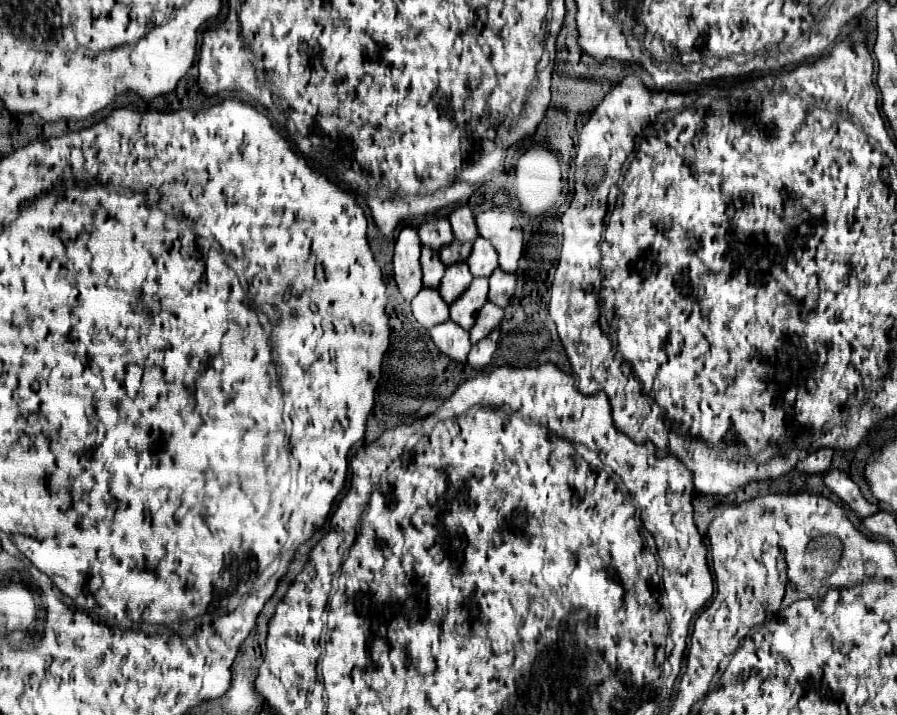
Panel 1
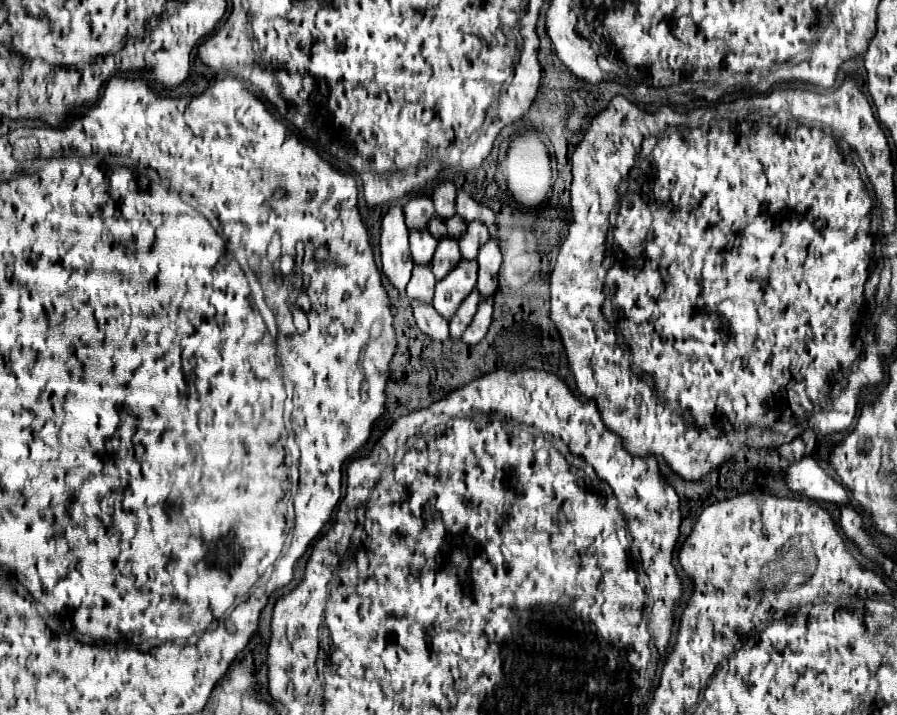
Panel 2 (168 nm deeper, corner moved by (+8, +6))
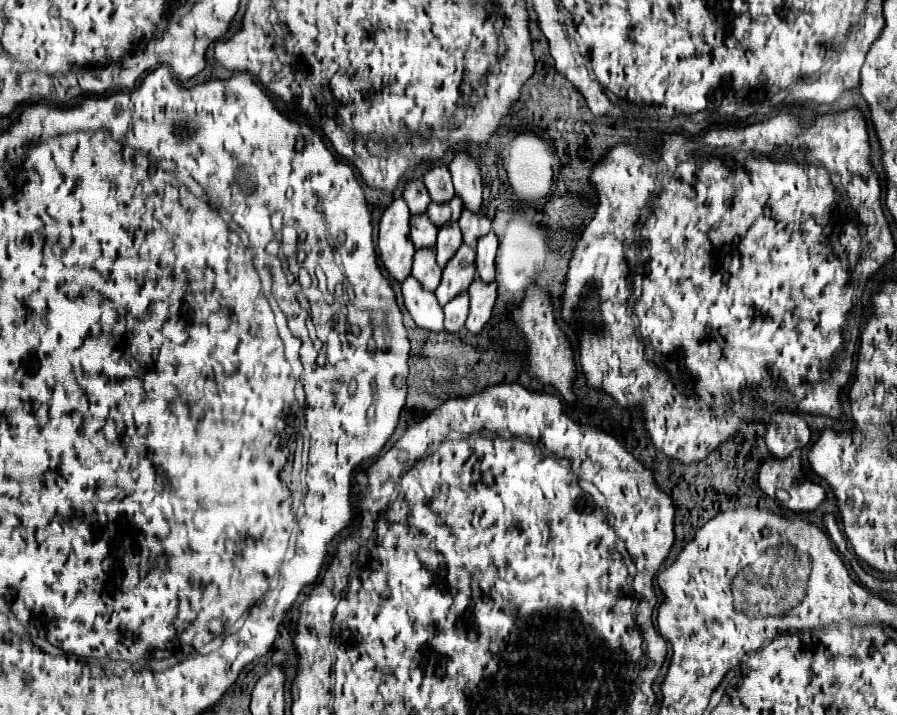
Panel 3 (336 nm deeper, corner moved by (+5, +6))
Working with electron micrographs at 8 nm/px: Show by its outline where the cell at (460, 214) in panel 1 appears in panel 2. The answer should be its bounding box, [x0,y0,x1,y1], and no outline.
[432,181,456,219]

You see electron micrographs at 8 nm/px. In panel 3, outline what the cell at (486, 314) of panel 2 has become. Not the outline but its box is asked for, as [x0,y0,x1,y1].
[465,277,497,335]

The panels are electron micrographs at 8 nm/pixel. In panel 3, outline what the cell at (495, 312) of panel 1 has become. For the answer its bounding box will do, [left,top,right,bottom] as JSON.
[443,293,469,333]

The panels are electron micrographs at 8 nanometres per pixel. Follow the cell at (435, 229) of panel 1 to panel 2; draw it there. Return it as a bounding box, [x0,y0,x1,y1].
[404,197,434,229]

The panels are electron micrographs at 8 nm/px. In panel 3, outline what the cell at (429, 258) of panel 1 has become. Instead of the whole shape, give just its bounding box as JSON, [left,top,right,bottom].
[411,213,437,249]

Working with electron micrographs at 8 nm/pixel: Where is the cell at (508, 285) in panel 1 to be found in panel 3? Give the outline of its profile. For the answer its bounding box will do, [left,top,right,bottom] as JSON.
[477,233,497,281]

